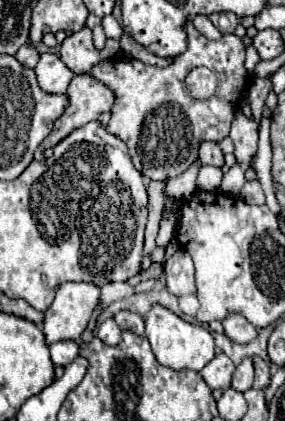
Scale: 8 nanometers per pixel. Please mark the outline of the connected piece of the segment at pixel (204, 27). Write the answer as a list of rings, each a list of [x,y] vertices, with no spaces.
[[[196,16],[196,18],[194,18],[194,26],[196,26],[196,30],[198,30],[200,34],[204,34],[204,36],[210,38],[210,40],[216,40],[216,38],[222,36],[222,34],[208,22],[206,16]]]

